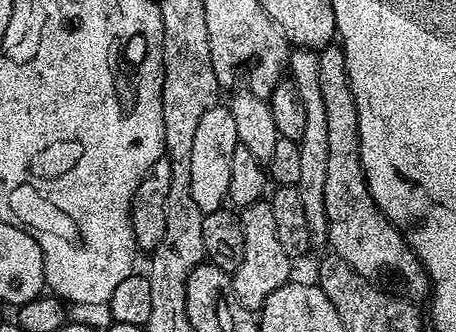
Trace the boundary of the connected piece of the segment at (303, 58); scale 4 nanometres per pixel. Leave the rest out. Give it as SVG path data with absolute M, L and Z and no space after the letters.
M301 48L291 49L288 78L299 90L305 109L304 134L297 141L300 148L300 180L297 185L300 205L304 207L304 220L308 224L311 247L325 247L330 232L324 204L324 180L328 180L328 112L324 112L324 95L320 92L320 60L317 53Z

